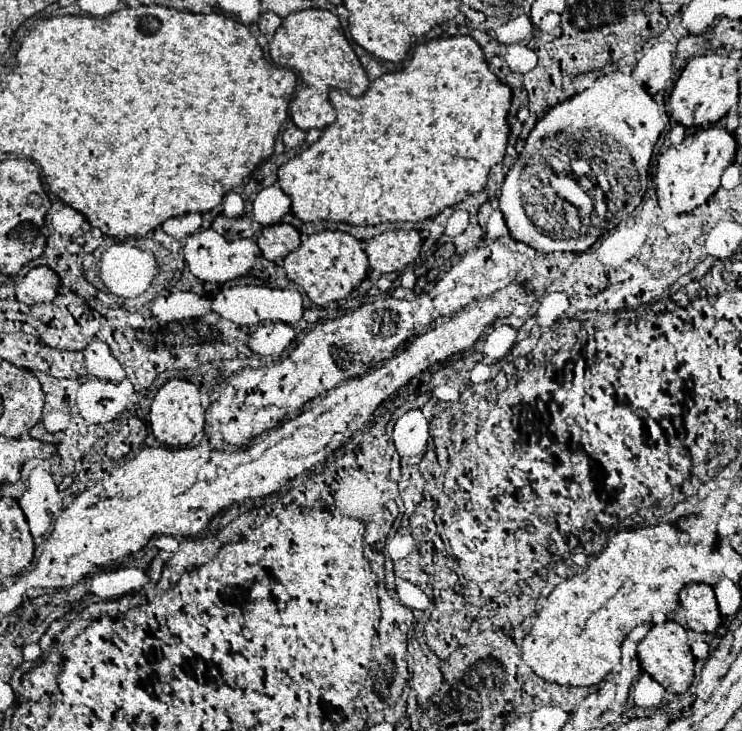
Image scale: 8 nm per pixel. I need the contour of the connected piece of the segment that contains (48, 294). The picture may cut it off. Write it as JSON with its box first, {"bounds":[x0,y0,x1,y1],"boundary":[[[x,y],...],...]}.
{"bounds":[13,265,57,305],"boundary":[[[37,265],[25,273],[25,277],[17,283],[13,295],[19,303],[31,305],[41,301],[51,301],[57,287],[57,275],[47,265]]]}

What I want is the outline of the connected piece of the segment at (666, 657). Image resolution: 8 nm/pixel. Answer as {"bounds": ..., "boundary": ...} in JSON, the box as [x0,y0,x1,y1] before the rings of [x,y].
{"bounds":[637,621,693,693],"boundary":[[[661,621],[651,627],[647,637],[637,645],[639,665],[667,691],[683,693],[691,685],[693,675],[693,655],[687,645],[687,631],[675,621]]]}

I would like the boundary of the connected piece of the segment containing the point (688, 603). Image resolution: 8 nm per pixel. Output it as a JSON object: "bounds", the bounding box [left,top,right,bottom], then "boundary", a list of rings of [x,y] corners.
{"bounds":[679,583,721,631],"boundary":[[[689,583],[683,587],[683,591],[679,591],[679,609],[683,611],[687,625],[693,631],[715,631],[721,623],[721,613],[717,609],[711,585]]]}

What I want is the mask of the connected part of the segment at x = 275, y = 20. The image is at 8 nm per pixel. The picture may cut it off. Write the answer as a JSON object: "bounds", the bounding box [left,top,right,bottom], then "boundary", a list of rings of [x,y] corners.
{"bounds":[257,11,281,35],"boundary":[[[267,11],[267,13],[263,13],[261,17],[259,17],[259,23],[257,23],[257,29],[261,31],[261,33],[267,33],[267,35],[273,35],[275,33],[275,29],[281,25],[281,17],[277,17],[275,13],[271,13],[271,11]]]}

